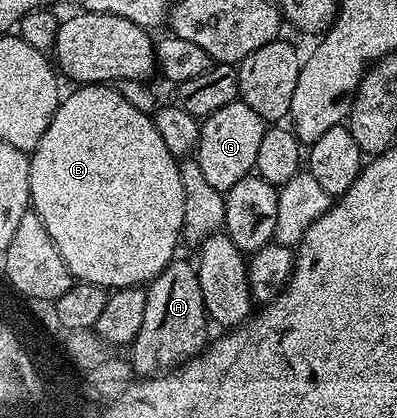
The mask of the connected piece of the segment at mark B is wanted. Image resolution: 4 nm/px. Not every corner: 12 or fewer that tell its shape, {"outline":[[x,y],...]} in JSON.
{"outline":[[108,83],[65,96],[30,205],[77,282],[147,286],[180,161]]}

